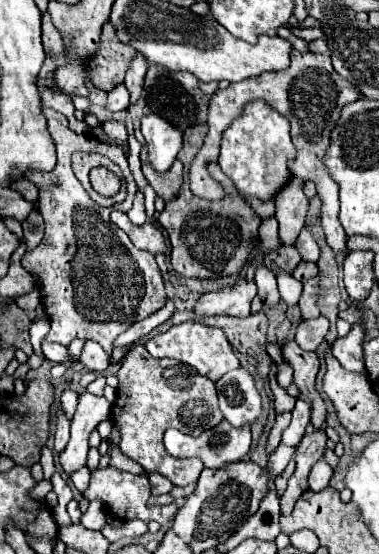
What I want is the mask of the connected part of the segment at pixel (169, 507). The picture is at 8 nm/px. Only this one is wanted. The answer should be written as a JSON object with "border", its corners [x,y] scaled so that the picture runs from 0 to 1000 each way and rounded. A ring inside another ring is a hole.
{"border":[[[280,841],[280,845],[259,845],[243,852],[237,859],[237,874],[222,888],[222,899],[232,906],[243,903],[264,903],[269,906],[269,917],[274,924],[301,935],[301,939],[375,939],[375,942],[396,942],[396,939],[412,939],[422,946],[438,946],[443,939],[459,935],[464,921],[470,921],[470,910],[438,910],[438,913],[396,913],[391,903],[396,903],[401,888],[396,888],[396,870],[391,870],[391,859],[385,856],[343,856],[343,852],[322,852],[322,848],[306,848],[296,841]]]}

